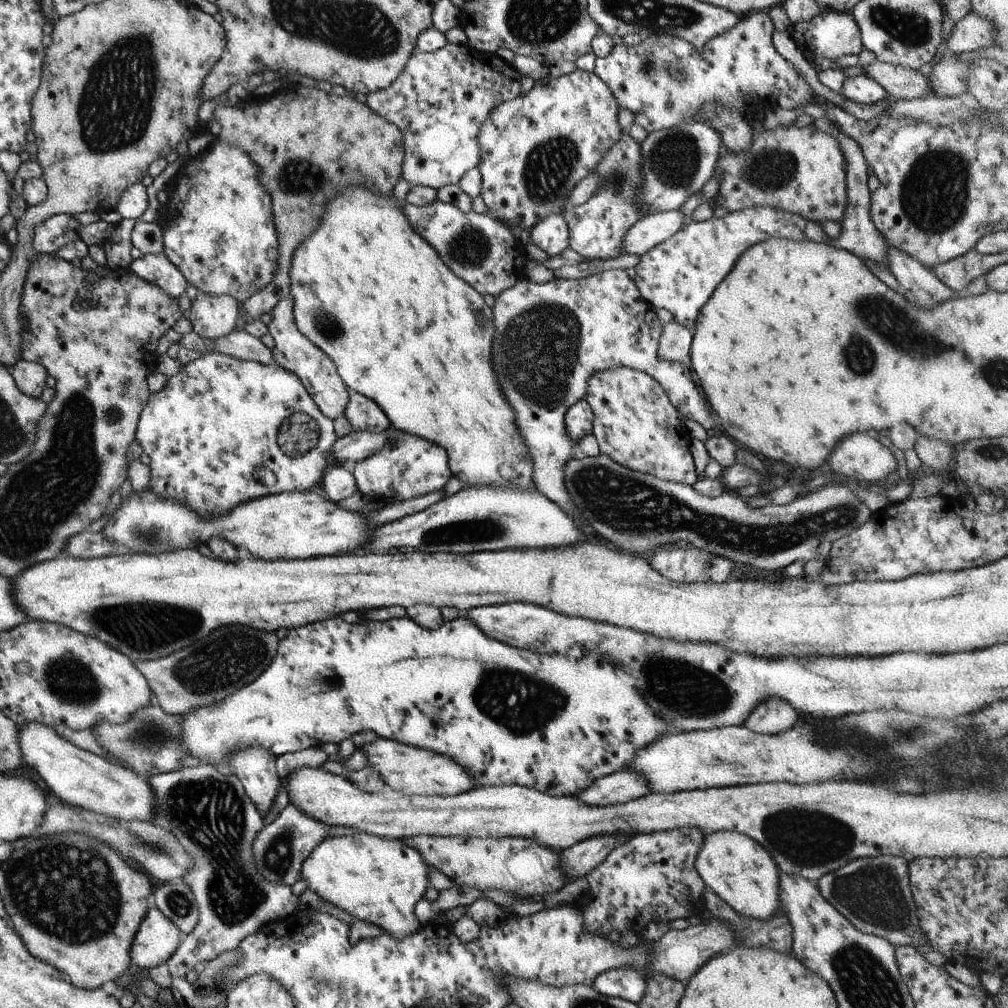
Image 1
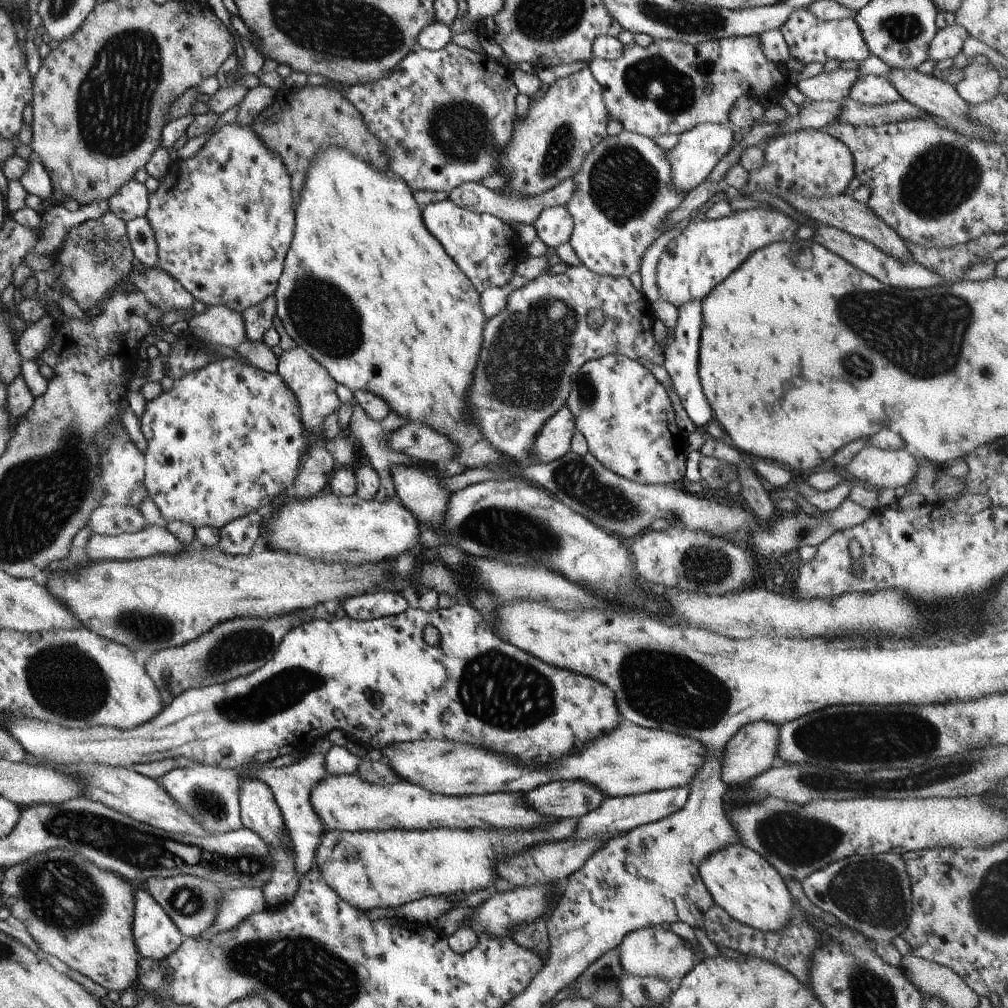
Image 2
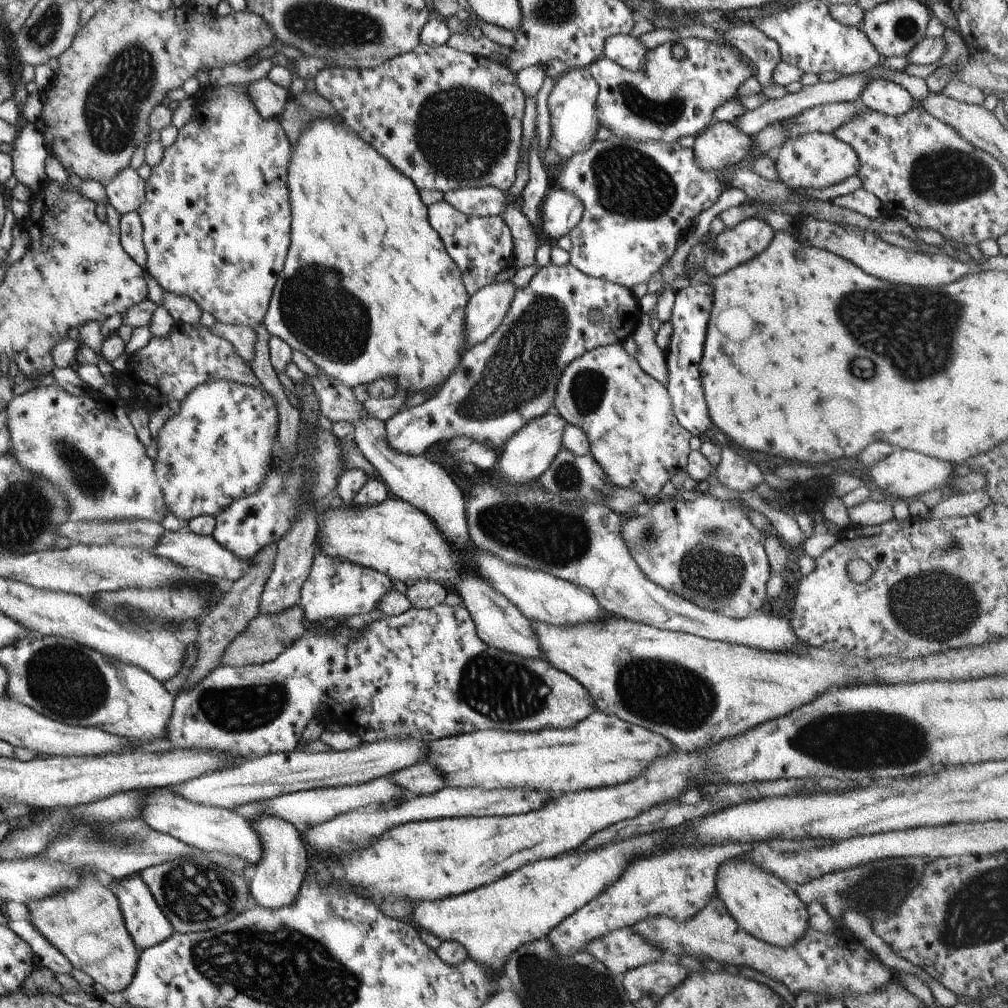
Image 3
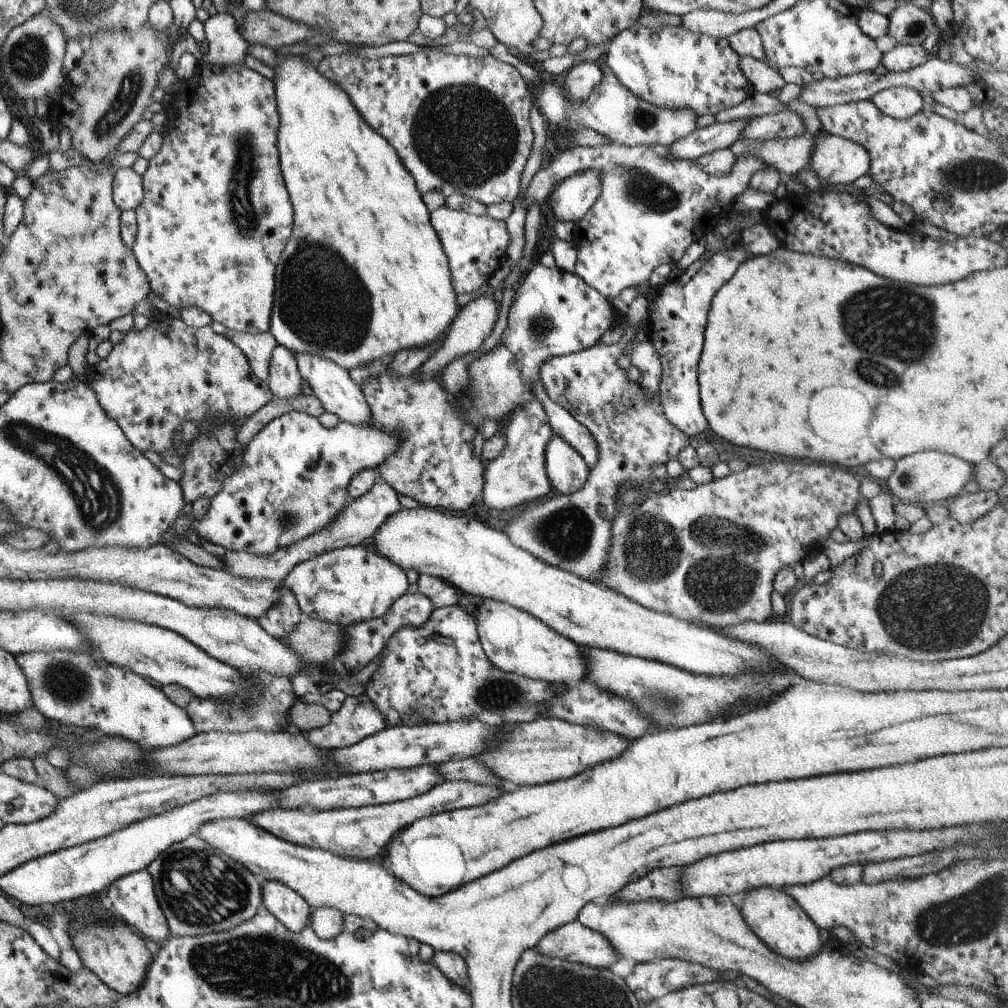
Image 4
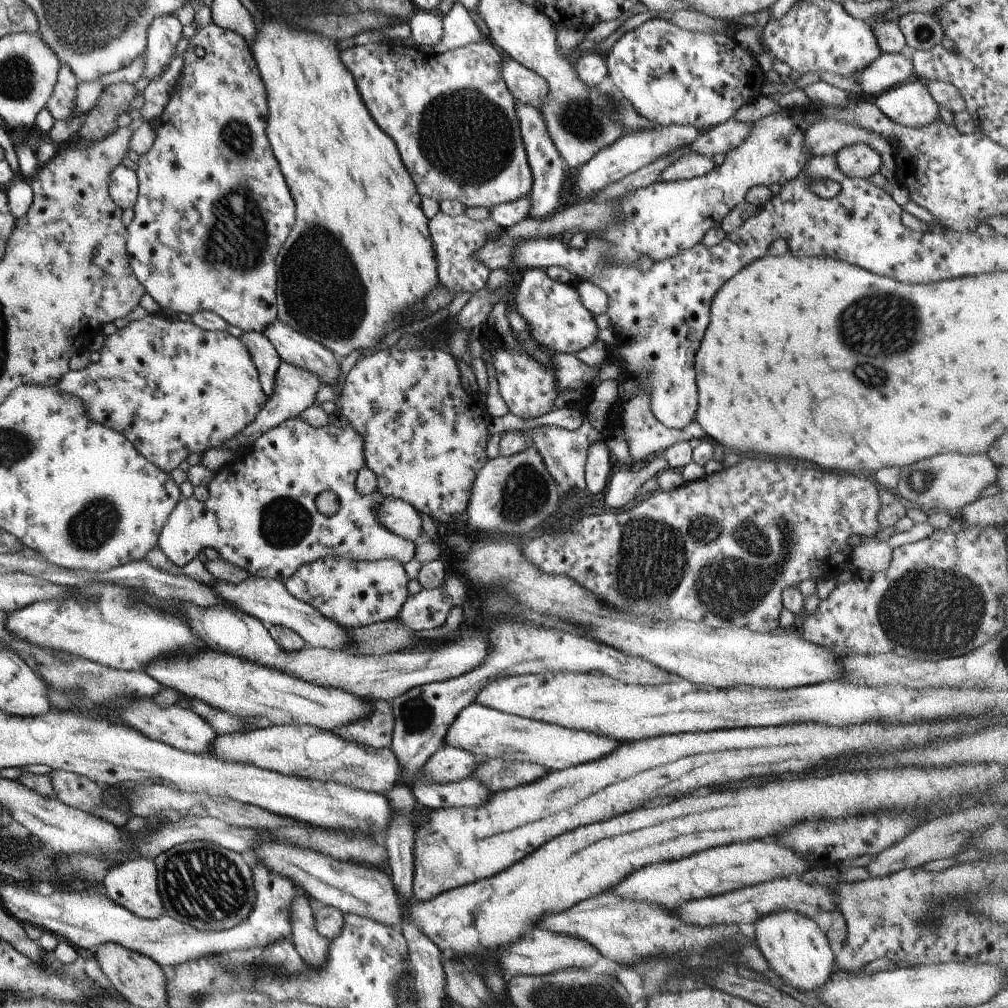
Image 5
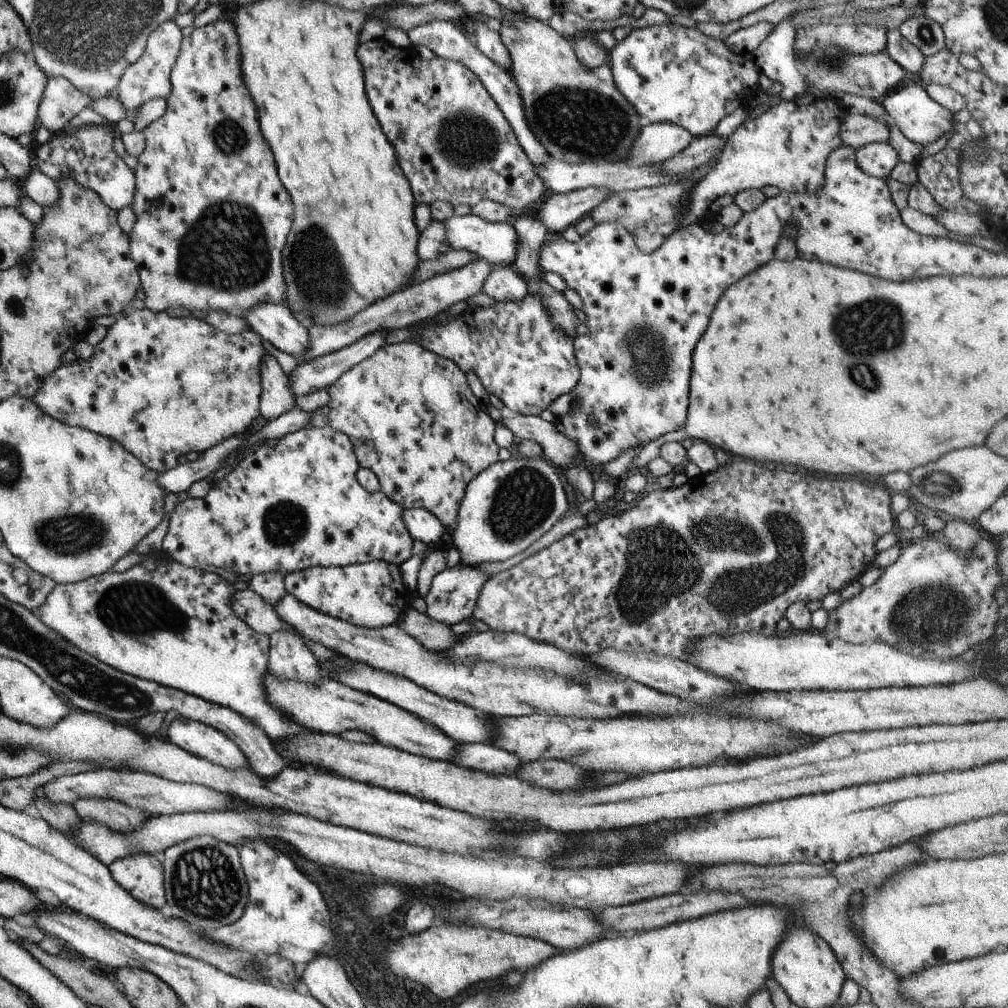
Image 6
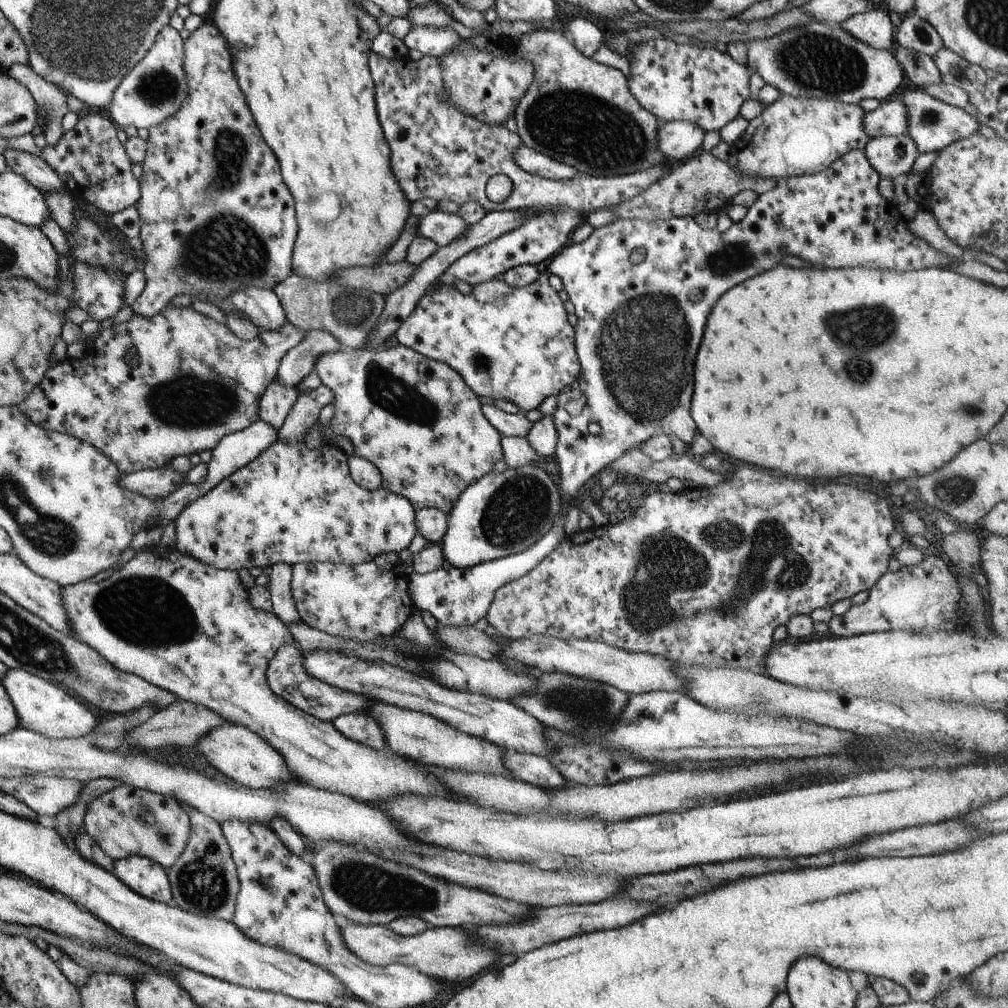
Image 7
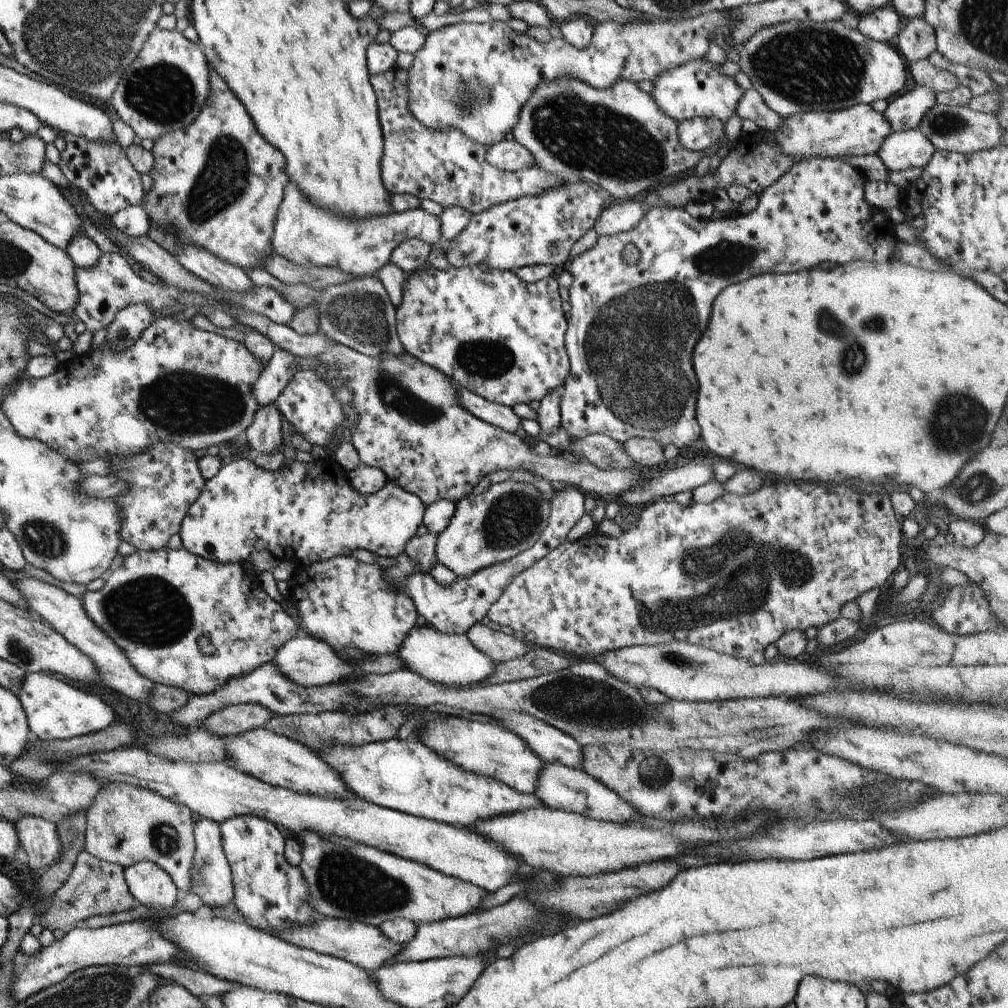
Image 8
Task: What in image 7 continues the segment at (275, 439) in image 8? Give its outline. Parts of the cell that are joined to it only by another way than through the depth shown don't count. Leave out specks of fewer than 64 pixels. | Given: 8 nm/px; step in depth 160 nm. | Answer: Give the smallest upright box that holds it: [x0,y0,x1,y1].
[258,377,298,430]

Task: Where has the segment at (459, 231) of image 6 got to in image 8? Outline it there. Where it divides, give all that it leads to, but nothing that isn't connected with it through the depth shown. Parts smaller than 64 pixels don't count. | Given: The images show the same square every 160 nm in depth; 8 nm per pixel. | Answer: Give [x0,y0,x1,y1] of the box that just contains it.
[270,181,441,278]

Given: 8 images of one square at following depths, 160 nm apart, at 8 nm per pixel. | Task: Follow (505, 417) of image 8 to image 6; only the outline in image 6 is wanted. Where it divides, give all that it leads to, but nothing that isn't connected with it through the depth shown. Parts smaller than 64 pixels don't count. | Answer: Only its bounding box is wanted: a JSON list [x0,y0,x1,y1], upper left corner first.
[493,413,594,500]

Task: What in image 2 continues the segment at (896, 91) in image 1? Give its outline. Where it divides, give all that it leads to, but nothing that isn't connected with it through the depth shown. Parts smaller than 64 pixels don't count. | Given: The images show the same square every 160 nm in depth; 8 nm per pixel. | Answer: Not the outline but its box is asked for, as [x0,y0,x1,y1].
[887,69,995,141]

